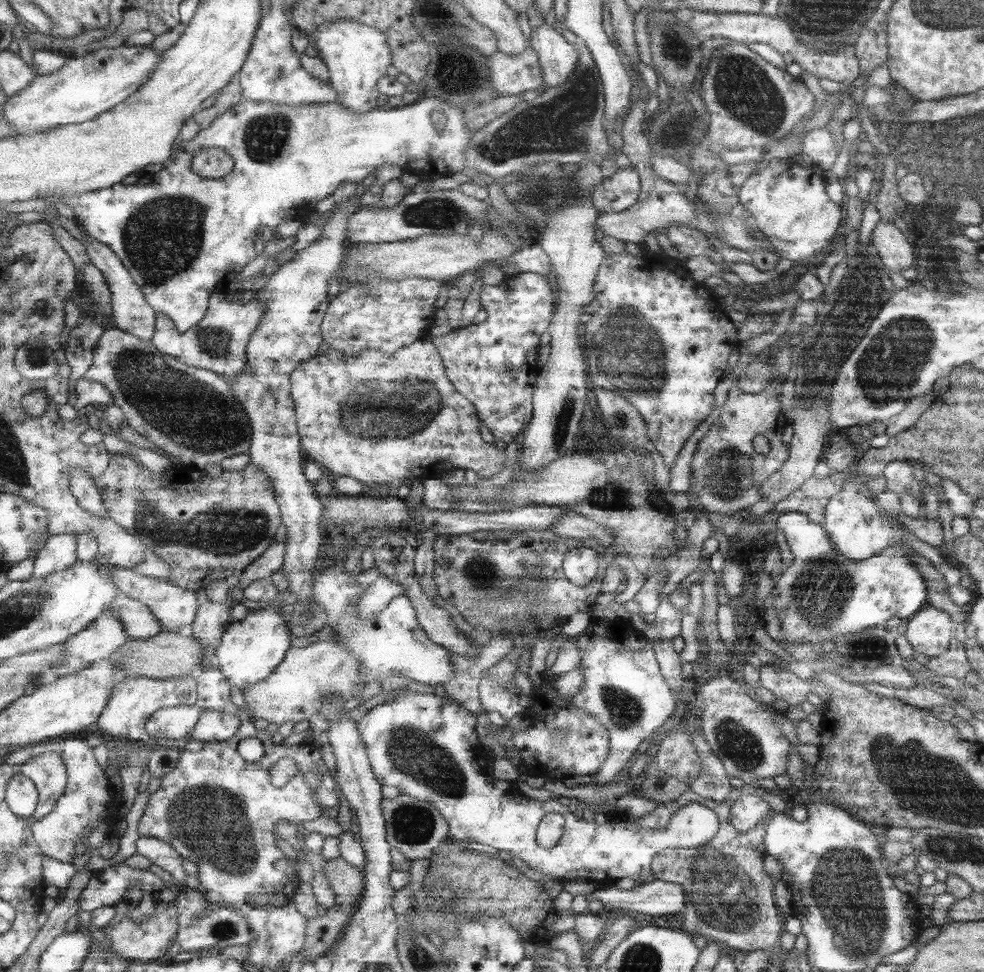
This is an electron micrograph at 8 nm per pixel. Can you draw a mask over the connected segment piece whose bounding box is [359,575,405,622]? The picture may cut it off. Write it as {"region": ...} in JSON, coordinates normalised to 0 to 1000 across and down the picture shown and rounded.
{"region":[[[387,592],[382,599],[368,610],[367,618],[365,619],[365,635],[371,640],[381,638],[408,611],[412,611],[410,601]]]}

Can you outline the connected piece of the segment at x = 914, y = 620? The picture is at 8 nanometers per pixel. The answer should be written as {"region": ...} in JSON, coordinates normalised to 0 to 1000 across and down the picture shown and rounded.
{"region":[[[940,623],[923,637],[918,653],[931,671],[951,677],[963,669],[972,642],[955,627]]]}

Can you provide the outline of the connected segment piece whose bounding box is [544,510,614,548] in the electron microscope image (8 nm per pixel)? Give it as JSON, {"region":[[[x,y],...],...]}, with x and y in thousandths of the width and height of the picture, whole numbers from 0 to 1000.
{"region":[[[582,525],[576,526],[576,528],[562,539],[556,545],[562,547],[566,553],[569,555],[581,555],[589,560],[596,553],[605,553],[610,563],[620,563],[624,556],[622,545],[618,545],[614,540],[604,537]]]}

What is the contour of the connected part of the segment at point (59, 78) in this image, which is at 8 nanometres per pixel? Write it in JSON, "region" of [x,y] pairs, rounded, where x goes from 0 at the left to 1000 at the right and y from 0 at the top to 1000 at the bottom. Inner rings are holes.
{"region":[[[126,46],[76,55],[61,73],[38,78],[18,99],[10,101],[4,119],[20,139],[53,135],[70,128],[85,128],[105,118],[138,97],[159,75],[166,55],[150,47]]]}

